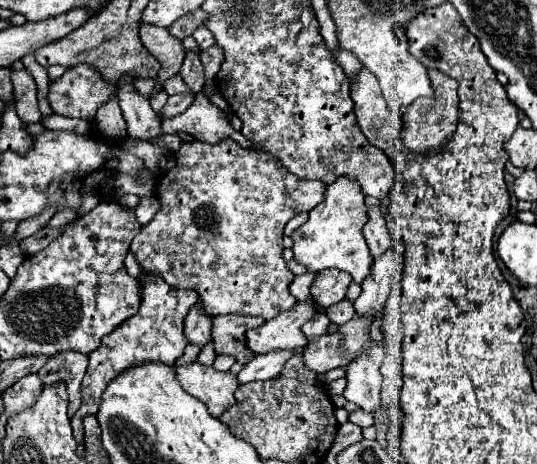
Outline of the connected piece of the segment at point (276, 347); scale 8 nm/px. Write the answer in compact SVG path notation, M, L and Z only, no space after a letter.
M312 301L296 303L290 311L280 313L280 317L266 321L262 327L250 329L246 333L246 347L254 355L304 349L308 345L308 339L300 327L312 317L312 313L316 313Z

